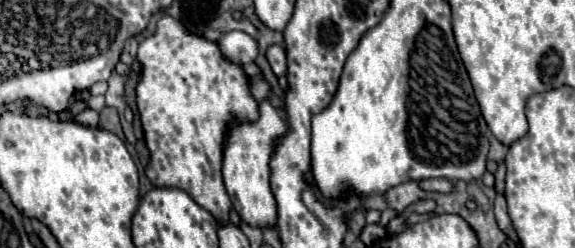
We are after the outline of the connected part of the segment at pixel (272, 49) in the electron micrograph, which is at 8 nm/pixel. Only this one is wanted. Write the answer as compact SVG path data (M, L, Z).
M270 45L264 55L266 55L266 59L268 59L268 63L276 75L286 73L286 53L284 53L282 45Z

